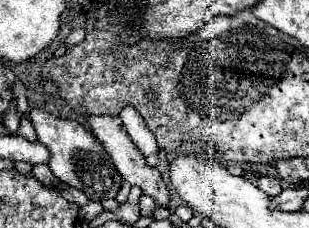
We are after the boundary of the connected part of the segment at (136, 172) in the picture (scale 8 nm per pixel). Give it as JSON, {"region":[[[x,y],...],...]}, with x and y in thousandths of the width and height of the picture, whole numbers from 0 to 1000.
{"region":[[[262,500],[262,509],[282,518],[301,596],[340,640],[340,667],[366,693],[372,737],[379,737],[379,754],[392,763],[392,781],[398,781],[411,807],[450,816],[469,851],[482,851],[482,860],[495,860],[502,877],[515,877],[515,904],[540,904],[540,895],[547,895],[547,842],[540,842],[540,825],[534,825],[534,807],[528,807],[528,781],[521,781],[515,746],[508,746],[508,737],[489,737],[489,728],[476,719],[463,667],[430,632],[430,614],[417,605],[417,588],[405,579],[405,553],[398,553],[392,518],[379,518],[379,509],[340,509],[340,500],[333,500],[333,509]]]}

